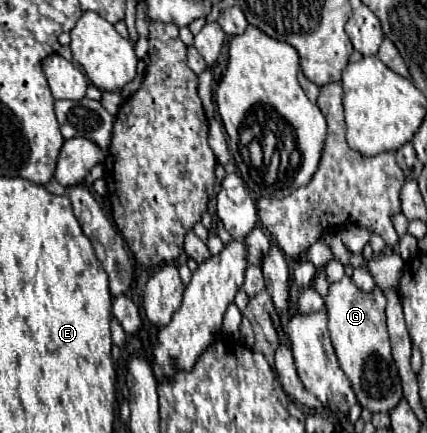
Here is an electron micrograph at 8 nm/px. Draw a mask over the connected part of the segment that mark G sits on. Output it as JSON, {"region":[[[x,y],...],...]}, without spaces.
{"region":[[[344,277],[342,281],[330,285],[330,291],[324,299],[328,311],[328,331],[340,367],[352,381],[352,389],[358,397],[358,403],[370,413],[394,409],[402,401],[402,385],[390,353],[390,337],[384,315],[384,291],[374,289],[372,293],[364,293],[352,283],[350,277]]]}

